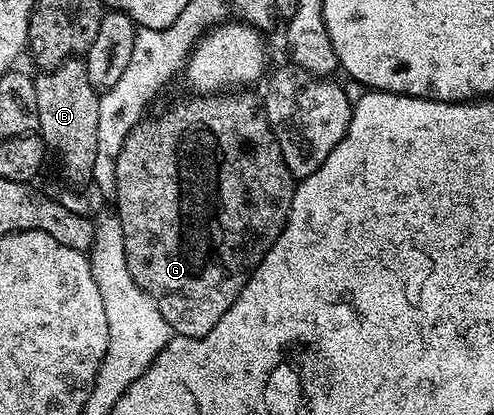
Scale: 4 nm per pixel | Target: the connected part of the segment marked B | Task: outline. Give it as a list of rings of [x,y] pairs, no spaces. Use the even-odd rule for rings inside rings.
[[[70,57],[55,69],[40,72],[35,77],[37,91],[38,132],[52,150],[59,152],[63,173],[75,187],[92,180],[97,159],[97,121],[100,94],[89,79],[86,60]],[[55,148],[55,149],[54,149]]]

